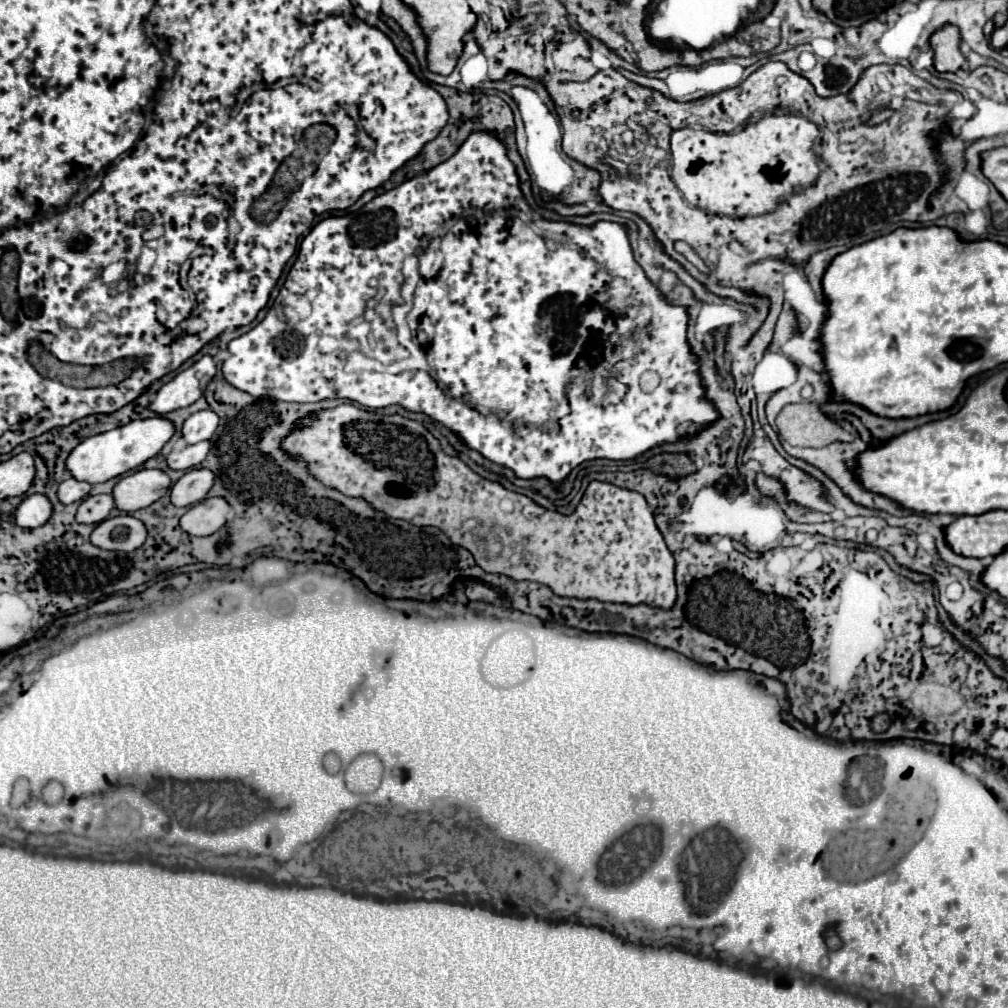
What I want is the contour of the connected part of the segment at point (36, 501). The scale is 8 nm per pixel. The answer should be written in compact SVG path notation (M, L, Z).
M32 494L26 496L18 508L16 508L16 524L20 528L40 528L48 522L48 518L52 516L52 506L48 502L46 496L42 494Z

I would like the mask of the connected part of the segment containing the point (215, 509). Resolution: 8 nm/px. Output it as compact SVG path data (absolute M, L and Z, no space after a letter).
M206 498L180 518L180 528L190 536L210 536L226 524L228 514L230 506L224 498Z

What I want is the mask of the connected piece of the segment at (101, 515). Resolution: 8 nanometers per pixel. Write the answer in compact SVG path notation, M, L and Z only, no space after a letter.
M110 494L86 496L78 506L76 522L80 522L80 524L100 524L108 518L112 508L114 508L114 498Z

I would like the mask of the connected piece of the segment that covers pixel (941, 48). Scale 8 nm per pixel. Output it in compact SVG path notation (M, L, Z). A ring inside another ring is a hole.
M944 26L934 32L930 46L934 50L934 68L936 72L956 72L964 66L966 58L960 52L960 30L956 26Z

